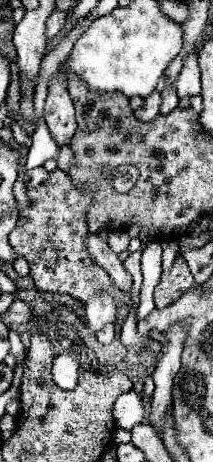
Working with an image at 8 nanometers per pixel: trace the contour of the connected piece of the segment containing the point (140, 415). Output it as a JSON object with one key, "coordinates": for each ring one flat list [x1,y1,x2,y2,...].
{"coordinates":[[134,391,120,395,114,403,114,419,116,425,126,431,132,431,136,425,140,425,144,419,144,407,140,395,136,395]]}

